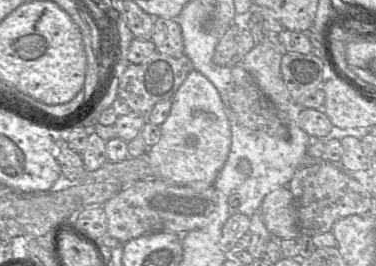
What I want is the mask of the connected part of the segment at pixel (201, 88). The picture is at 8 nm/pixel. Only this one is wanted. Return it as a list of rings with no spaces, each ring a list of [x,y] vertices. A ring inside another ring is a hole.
[[[193,70],[188,74],[171,101],[171,111],[160,126],[159,141],[150,147],[143,156],[153,168],[156,178],[195,188],[212,187],[228,158],[231,147],[231,127],[223,100],[216,87],[203,74]]]

